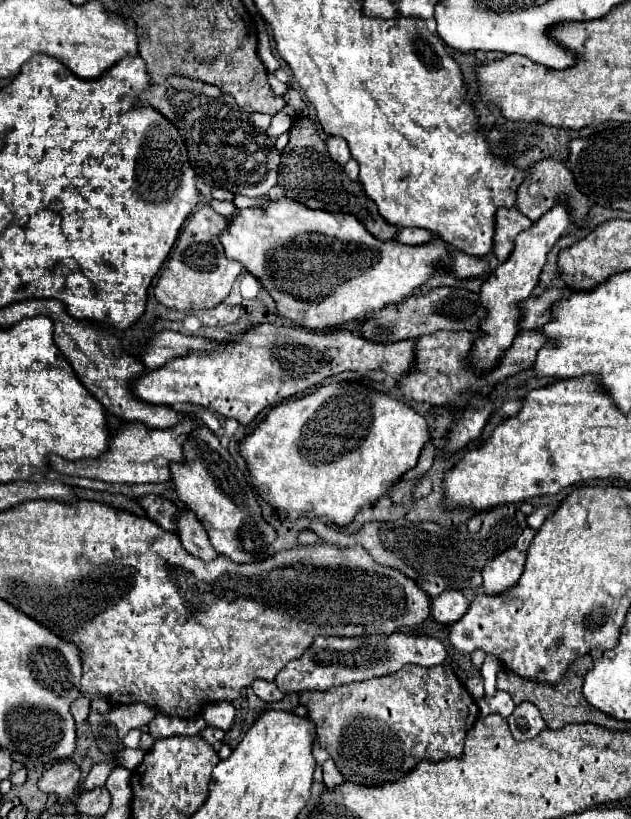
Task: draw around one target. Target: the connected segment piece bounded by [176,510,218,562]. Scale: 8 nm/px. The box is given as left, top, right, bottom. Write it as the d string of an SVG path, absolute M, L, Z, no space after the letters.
M184 510L184 512L178 516L178 532L176 532L176 534L180 536L182 546L184 546L190 554L198 556L200 560L210 562L210 560L214 560L214 558L218 556L218 554L214 552L212 544L208 542L206 530L202 528L202 524L198 522L198 518L196 518L190 510Z

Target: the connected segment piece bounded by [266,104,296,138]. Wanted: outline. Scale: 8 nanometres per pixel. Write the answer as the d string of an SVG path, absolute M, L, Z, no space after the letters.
M286 104L286 106L272 118L272 126L266 130L266 134L272 136L272 138L278 138L282 132L286 132L286 130L290 128L290 124L294 122L294 116L296 116L294 108Z

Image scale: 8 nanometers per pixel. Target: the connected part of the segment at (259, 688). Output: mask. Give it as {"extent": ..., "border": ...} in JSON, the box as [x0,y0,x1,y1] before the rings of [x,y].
{"extent":[252,680,286,702],"border":[[[256,680],[252,684],[252,690],[262,702],[280,702],[286,696],[284,692],[278,690],[278,686],[274,682],[266,682],[266,680]]]}

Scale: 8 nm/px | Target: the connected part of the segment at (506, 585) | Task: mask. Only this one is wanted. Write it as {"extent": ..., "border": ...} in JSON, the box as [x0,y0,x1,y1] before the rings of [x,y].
{"extent":[482,548,526,596],"border":[[[508,548],[490,564],[486,564],[482,576],[484,576],[484,592],[490,596],[498,596],[514,588],[524,572],[526,564],[526,552],[520,552],[518,548]]]}

